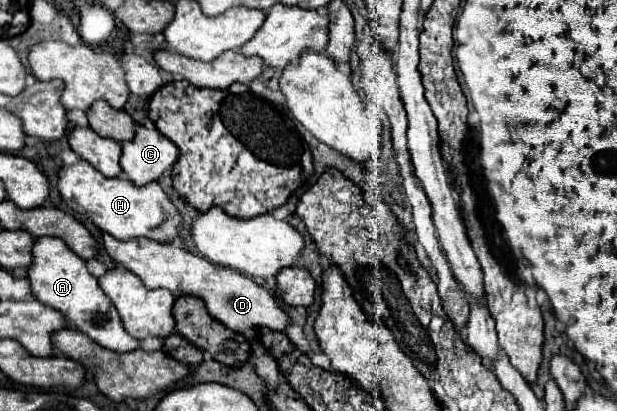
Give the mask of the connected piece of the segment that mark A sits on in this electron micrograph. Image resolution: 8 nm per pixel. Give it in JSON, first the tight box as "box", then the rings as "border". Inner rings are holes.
{"box":[28,236,140,352],"border":[[[44,236],[34,244],[34,264],[28,270],[28,280],[32,284],[32,292],[46,306],[62,312],[70,326],[84,332],[88,338],[98,342],[104,348],[116,352],[132,352],[140,348],[140,340],[132,338],[120,322],[120,316],[108,296],[100,290],[98,280],[88,274],[86,262],[76,256],[60,238]]]}

